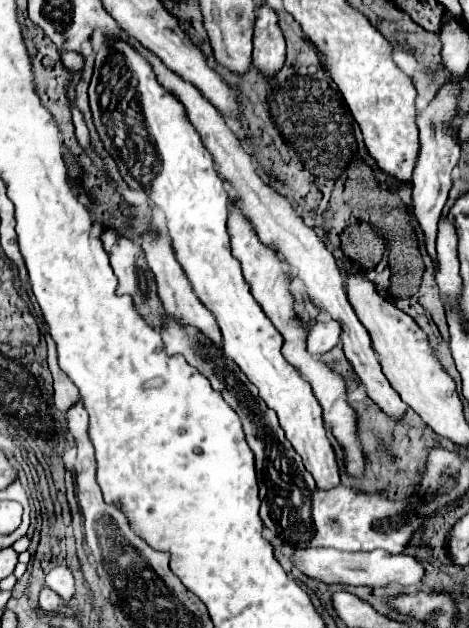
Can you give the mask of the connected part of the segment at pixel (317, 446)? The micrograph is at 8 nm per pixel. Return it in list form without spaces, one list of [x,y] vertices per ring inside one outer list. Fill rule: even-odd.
[[[118,40],[100,44],[96,52],[96,64],[94,64],[94,74],[90,80],[88,94],[90,94],[94,126],[98,130],[98,136],[106,152],[114,158],[120,170],[120,176],[124,178],[130,190],[144,192],[148,200],[158,210],[164,212],[168,238],[172,242],[176,260],[184,268],[200,302],[206,304],[206,308],[214,314],[222,330],[222,336],[224,336],[224,354],[242,368],[246,378],[258,388],[258,396],[266,402],[266,406],[270,406],[278,414],[278,422],[282,430],[286,432],[288,442],[300,454],[304,468],[316,480],[316,488],[332,490],[340,486],[340,468],[336,462],[334,448],[322,424],[322,408],[310,384],[302,380],[296,368],[288,364],[286,358],[282,356],[280,352],[282,336],[278,334],[274,324],[268,320],[268,316],[262,312],[262,308],[250,294],[250,286],[246,286],[246,280],[242,276],[242,266],[232,254],[230,236],[226,232],[226,212],[228,212],[226,182],[218,178],[210,152],[202,148],[198,132],[188,122],[182,102],[178,102],[178,98],[168,94],[168,90],[158,84],[158,80],[154,78],[154,72],[150,70],[150,64],[132,46],[118,42]]]

